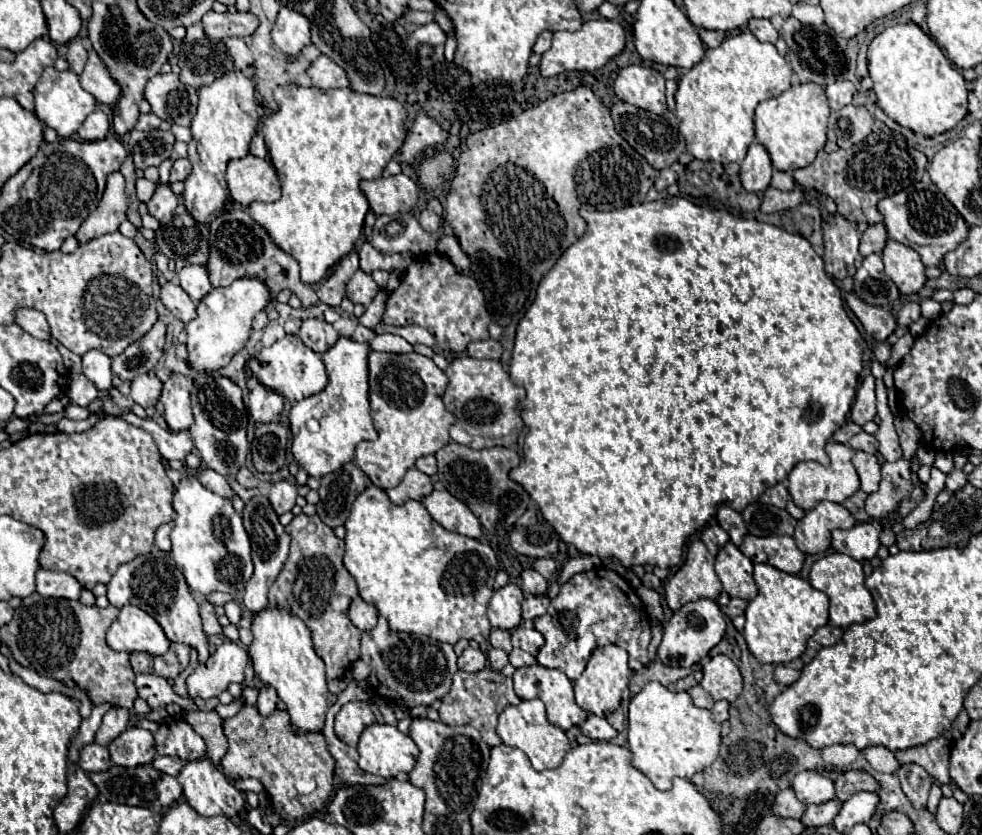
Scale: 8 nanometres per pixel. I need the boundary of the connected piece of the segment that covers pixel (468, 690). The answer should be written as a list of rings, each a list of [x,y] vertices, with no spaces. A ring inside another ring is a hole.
[[[489,668],[475,672],[475,674],[459,670],[459,672],[455,672],[451,690],[441,700],[439,718],[445,724],[471,724],[481,732],[481,736],[487,740],[487,744],[497,746],[497,744],[501,744],[499,736],[495,732],[497,716],[499,716],[499,710],[507,704],[519,704],[519,698],[513,692],[511,678],[507,678],[507,676],[503,678],[501,672],[489,670]]]

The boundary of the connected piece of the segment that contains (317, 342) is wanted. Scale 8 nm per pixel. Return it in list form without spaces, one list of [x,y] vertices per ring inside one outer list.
[[[307,318],[307,320],[303,320],[303,324],[301,324],[299,338],[301,338],[311,350],[315,350],[315,352],[321,354],[321,352],[329,350],[329,348],[337,342],[339,334],[337,334],[335,328],[333,328],[331,324],[327,324],[325,320]]]

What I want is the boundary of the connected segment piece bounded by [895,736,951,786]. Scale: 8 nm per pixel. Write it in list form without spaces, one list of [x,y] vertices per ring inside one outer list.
[[[939,736],[939,738],[935,738],[923,746],[915,746],[915,748],[903,750],[903,752],[895,752],[895,758],[901,766],[903,764],[923,766],[935,780],[951,786],[949,752],[951,752],[951,744],[943,736]]]

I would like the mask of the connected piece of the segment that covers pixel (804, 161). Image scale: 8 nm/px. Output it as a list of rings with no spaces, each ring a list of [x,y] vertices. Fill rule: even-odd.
[[[795,84],[787,92],[777,98],[765,100],[755,110],[755,138],[761,142],[767,152],[771,154],[773,166],[777,170],[793,172],[811,164],[817,152],[827,142],[827,118],[829,118],[829,104],[825,90],[819,84]]]

